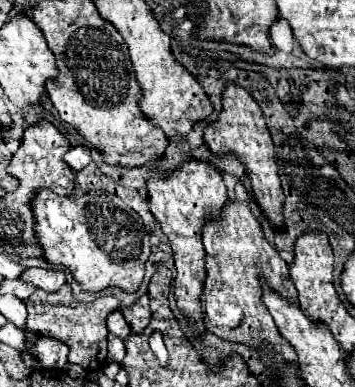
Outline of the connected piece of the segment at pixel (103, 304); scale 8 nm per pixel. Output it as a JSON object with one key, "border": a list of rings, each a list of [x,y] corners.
{"border":[[[65,284],[57,292],[45,292],[45,290],[35,290],[31,298],[25,300],[29,316],[27,316],[27,326],[29,330],[35,330],[41,336],[51,336],[69,346],[69,362],[79,364],[85,370],[101,370],[107,364],[107,334],[105,330],[105,318],[109,316],[111,310],[119,308],[119,300],[109,294],[101,296],[95,302],[77,302],[69,284]]]}

